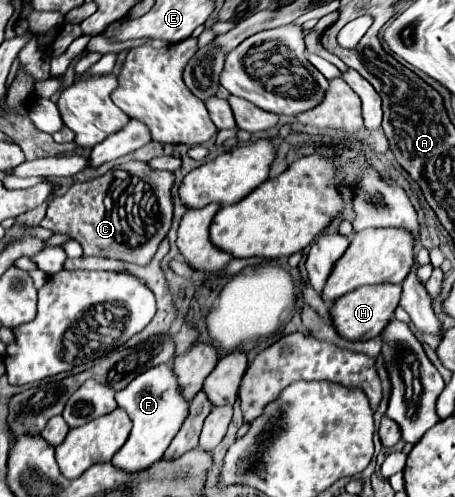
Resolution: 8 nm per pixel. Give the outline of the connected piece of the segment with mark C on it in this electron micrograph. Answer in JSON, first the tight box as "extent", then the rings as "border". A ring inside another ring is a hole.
{"extent":[40,159,174,265],"border":[[[134,159],[118,165],[116,169],[110,169],[98,179],[86,183],[74,183],[68,189],[68,193],[62,197],[56,195],[48,205],[48,213],[40,221],[40,227],[50,229],[52,233],[70,235],[82,245],[84,255],[98,255],[98,257],[122,259],[146,265],[154,257],[154,251],[158,249],[160,241],[166,237],[172,225],[172,195],[170,195],[172,183],[174,183],[174,173],[152,169],[148,163]]]}

